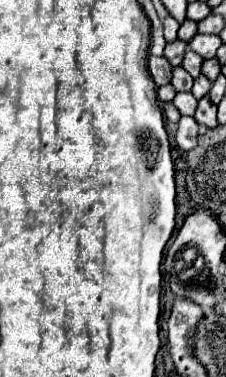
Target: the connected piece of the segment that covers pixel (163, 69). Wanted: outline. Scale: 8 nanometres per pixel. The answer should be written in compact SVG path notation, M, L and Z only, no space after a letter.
M150 55L148 57L148 71L150 71L150 75L152 75L152 79L156 81L158 87L170 83L172 67L170 67L170 63L168 63L166 57L154 57L154 55Z

